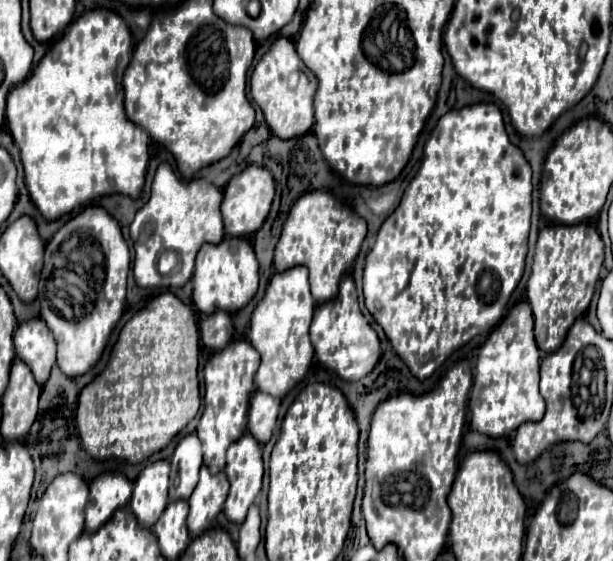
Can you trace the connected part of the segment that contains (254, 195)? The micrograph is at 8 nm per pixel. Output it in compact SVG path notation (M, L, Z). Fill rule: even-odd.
M250 165L240 175L232 177L224 189L224 201L222 201L222 219L224 219L226 235L230 237L254 235L268 217L272 199L274 199L274 181L266 169L260 169L258 165Z

